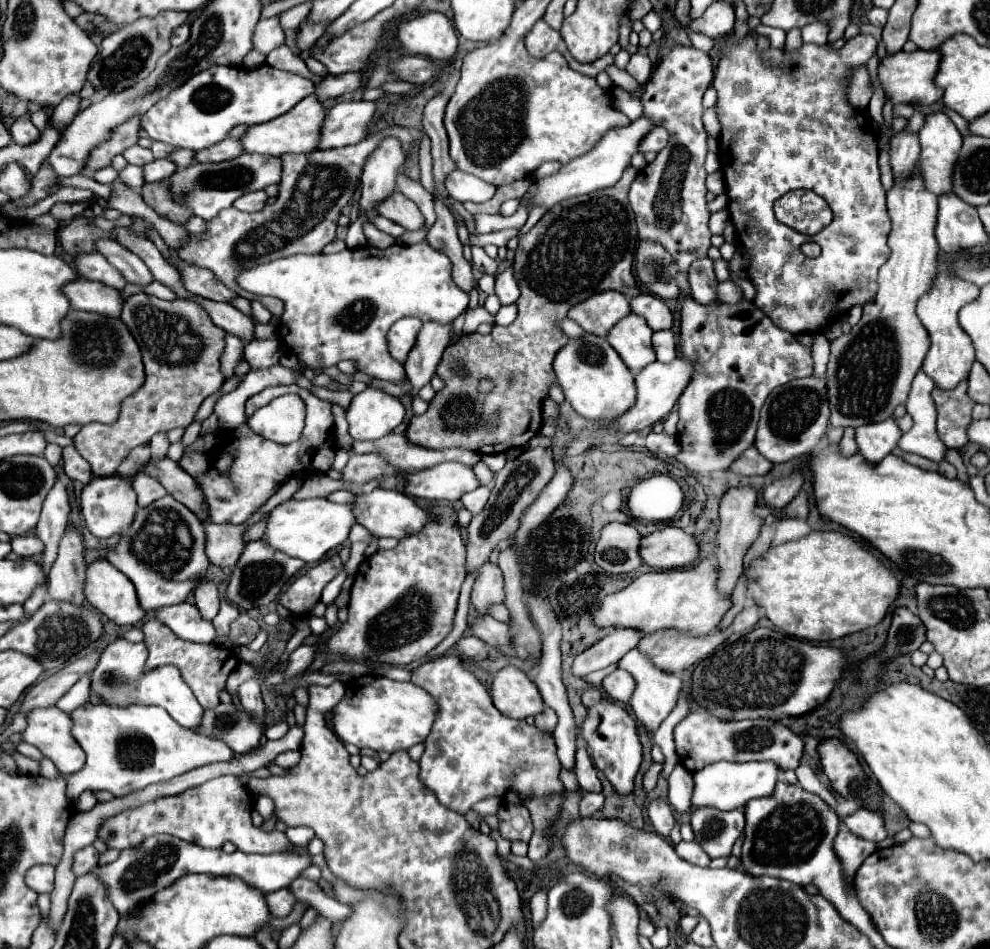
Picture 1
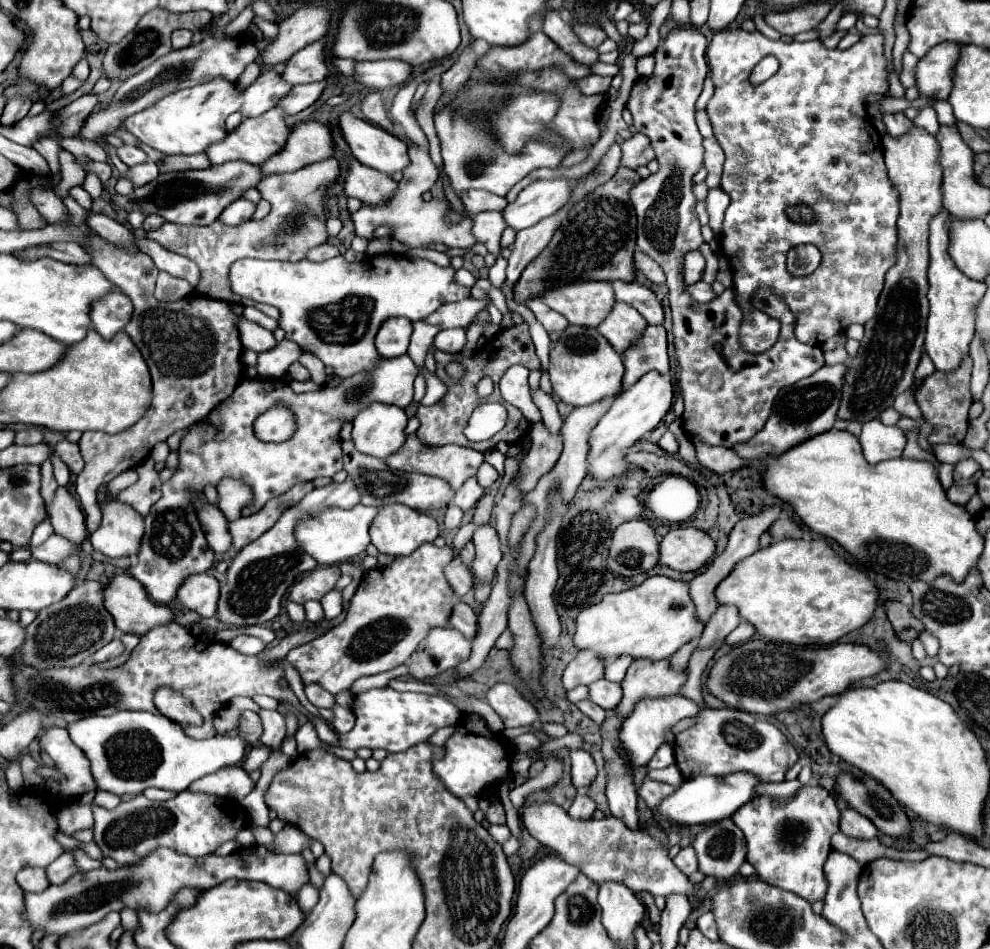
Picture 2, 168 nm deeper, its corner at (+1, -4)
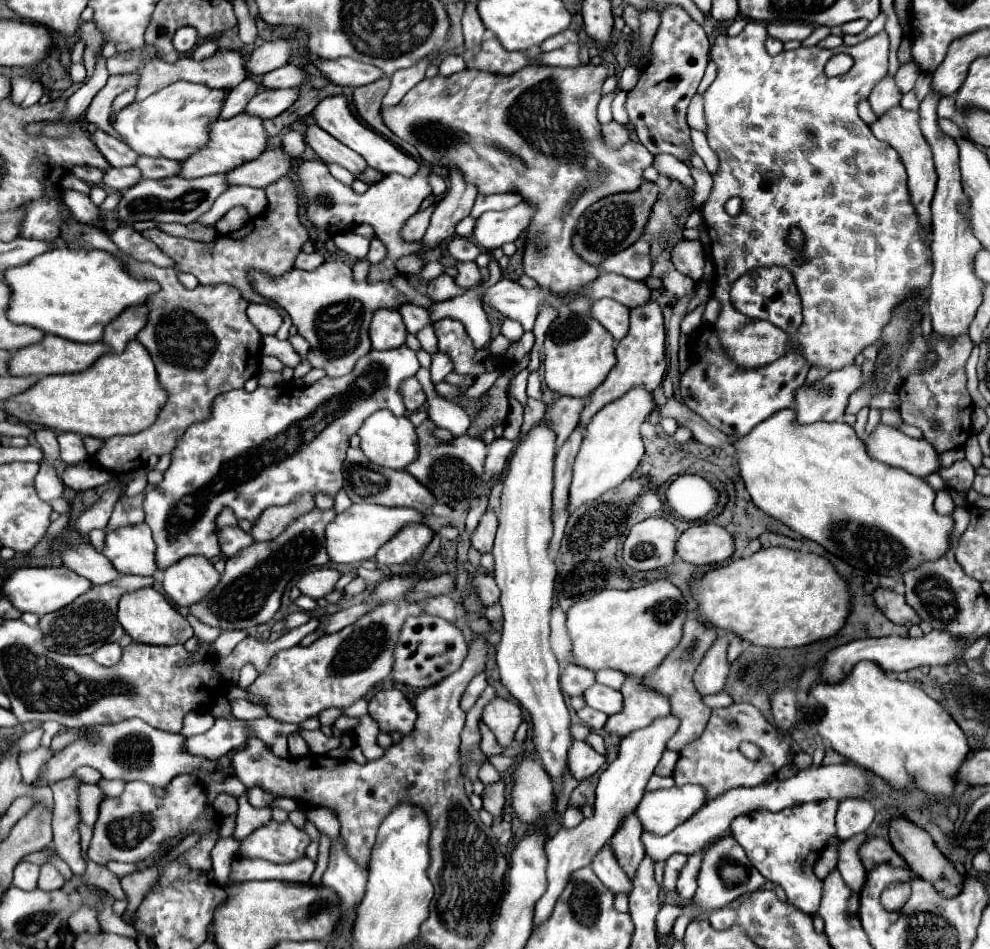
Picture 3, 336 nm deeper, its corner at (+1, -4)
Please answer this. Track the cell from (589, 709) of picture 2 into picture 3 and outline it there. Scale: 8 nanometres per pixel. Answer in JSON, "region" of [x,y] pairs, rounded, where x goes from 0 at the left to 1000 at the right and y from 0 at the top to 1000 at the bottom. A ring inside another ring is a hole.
{"region":[[[598,745],[586,747],[586,749],[584,749],[584,756],[590,760],[592,766],[596,766],[596,768],[600,768],[600,770],[602,770],[602,768],[608,768],[610,762],[612,762],[612,758],[614,758],[612,751],[606,751],[606,749],[598,747]]]}

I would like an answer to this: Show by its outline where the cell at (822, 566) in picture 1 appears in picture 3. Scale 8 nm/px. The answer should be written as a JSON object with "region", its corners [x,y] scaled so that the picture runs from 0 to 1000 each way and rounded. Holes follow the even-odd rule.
{"region":[[[776,576],[713,604],[701,619],[707,646],[727,665],[735,663],[770,682],[810,682],[844,669],[861,642],[857,614],[840,593],[822,583]]]}

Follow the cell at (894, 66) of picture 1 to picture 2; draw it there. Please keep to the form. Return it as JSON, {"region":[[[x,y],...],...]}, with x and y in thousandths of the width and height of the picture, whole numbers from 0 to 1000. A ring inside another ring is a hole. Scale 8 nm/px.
{"region":[[[949,45],[939,56],[927,64],[925,71],[925,92],[929,100],[943,104],[958,104],[962,96],[962,77],[970,60],[972,45]]]}

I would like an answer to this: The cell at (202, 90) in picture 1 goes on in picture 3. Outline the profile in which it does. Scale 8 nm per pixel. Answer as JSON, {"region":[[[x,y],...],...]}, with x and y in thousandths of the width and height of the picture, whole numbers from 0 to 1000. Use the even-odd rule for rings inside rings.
{"region":[[[180,85],[147,102],[145,106],[137,106],[125,113],[115,123],[115,136],[139,163],[186,170],[210,153],[212,130],[222,123],[226,102],[228,98],[222,94],[210,94],[208,90]]]}

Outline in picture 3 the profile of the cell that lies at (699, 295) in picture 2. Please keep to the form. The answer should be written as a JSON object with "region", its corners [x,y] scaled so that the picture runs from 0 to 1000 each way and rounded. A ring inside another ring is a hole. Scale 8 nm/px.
{"region":[[[677,283],[671,292],[671,300],[677,309],[681,309],[685,315],[693,313],[693,311],[701,311],[703,309],[703,298],[695,292],[691,292],[689,288],[685,288],[683,283]]]}

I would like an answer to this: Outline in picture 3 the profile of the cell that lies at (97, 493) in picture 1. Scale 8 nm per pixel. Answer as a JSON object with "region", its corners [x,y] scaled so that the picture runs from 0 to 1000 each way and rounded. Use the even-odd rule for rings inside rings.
{"region":[[[147,551],[127,553],[115,560],[107,560],[103,583],[111,589],[119,604],[154,606],[158,604],[156,593],[158,572]]]}

